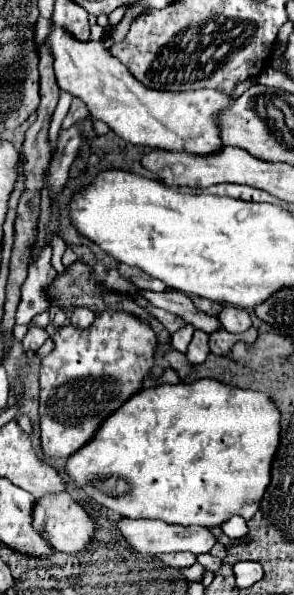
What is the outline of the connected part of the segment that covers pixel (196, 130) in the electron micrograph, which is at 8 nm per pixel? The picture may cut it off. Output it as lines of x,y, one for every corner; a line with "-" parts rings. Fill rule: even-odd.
52,24
44,44
52,50
58,86
84,100
94,120
106,122
120,138
164,150
186,150
190,154
212,154
222,148
216,116
232,104
232,98
218,90
158,92
140,84
130,70
104,50
102,40
76,42
68,30

